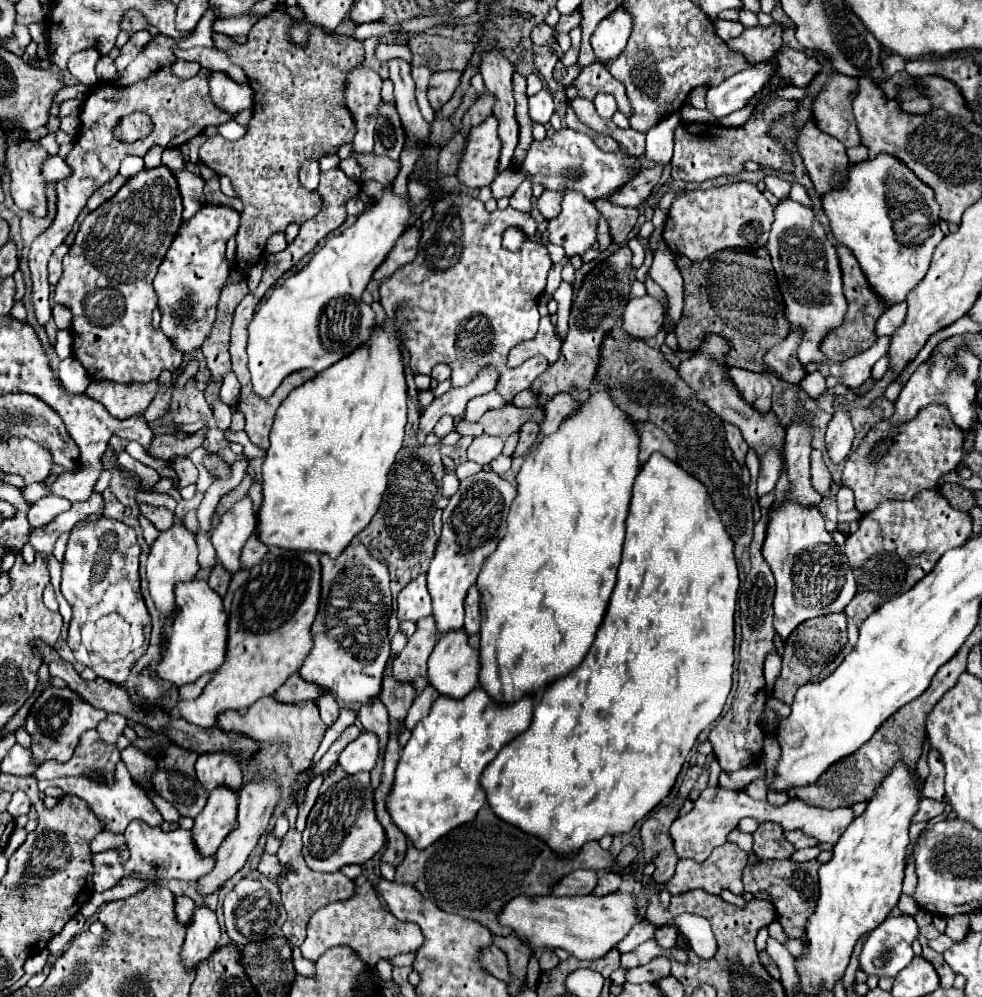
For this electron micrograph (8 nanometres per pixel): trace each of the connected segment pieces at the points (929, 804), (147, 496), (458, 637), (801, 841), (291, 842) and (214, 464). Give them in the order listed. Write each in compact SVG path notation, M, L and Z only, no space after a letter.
M922 797L920 805L918 805L918 811L914 813L914 819L912 819L912 823L930 821L930 819L934 819L934 817L942 815L942 811L944 811L944 805L946 805L944 801L934 801L934 799L926 799L926 797Z
M138 491L134 495L134 499L138 503L148 503L148 505L162 505L162 507L168 507L170 511L176 509L176 501L168 495L168 493L154 493L154 491Z
M464 629L442 635L428 657L428 683L438 689L440 695L462 699L478 685L478 653L468 645Z
M801 830L784 833L784 839L786 839L786 841L790 841L790 843L796 847L796 850L804 849L807 847L814 847L819 844L818 840L803 834Z
M288 829L288 833L282 839L282 845L276 853L280 865L284 867L284 871L278 875L278 887L280 887L282 903L288 911L288 919L282 925L282 933L292 945L302 945L302 941L306 939L306 925L320 907L340 901L340 899L348 899L354 893L354 883L348 877L344 877L342 873L326 875L326 873L310 871L302 859L300 849L302 849L302 835L296 829Z
M216 453L206 455L204 465L214 473L214 477L222 477L222 475L228 475L228 473L230 473L230 467L226 465L226 461L224 461L222 457L218 457Z

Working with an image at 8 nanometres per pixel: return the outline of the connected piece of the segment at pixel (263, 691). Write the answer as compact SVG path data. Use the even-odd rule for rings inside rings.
M278 547L268 549L266 557L250 569L248 579L234 591L232 597L232 609L230 609L230 621L228 621L228 643L226 643L226 661L222 663L222 669L218 669L210 683L204 687L200 697L192 701L178 699L176 707L180 711L180 717L188 723L194 723L198 727L214 727L220 713L230 709L242 709L250 707L254 701L262 699L264 695L274 695L284 681L296 673L306 659L306 653L312 647L312 635L310 625L316 617L320 599L320 563L318 553L300 553L300 551L284 551Z

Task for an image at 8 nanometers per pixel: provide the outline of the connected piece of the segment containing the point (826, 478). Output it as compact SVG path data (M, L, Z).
M812 451L810 453L810 469L812 469L812 485L814 489L824 495L824 491L830 487L830 471L824 463L822 451Z

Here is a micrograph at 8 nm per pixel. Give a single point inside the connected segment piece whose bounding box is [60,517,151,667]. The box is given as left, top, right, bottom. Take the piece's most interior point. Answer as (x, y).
(100, 575)

